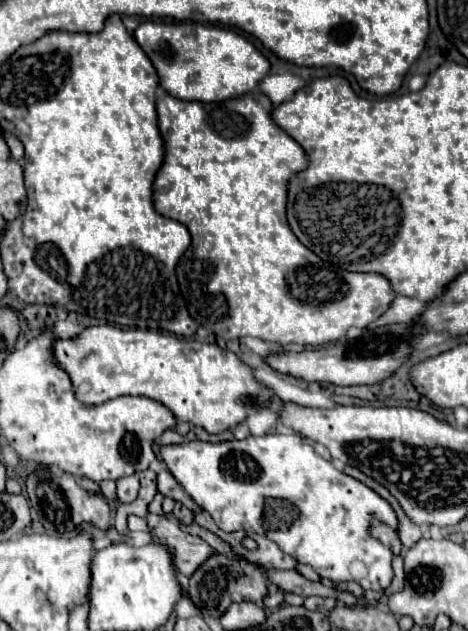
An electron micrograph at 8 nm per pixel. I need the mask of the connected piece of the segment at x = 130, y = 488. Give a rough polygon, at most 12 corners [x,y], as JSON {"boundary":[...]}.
{"boundary":[[136,475],[120,477],[118,499],[132,503],[140,483]]}

